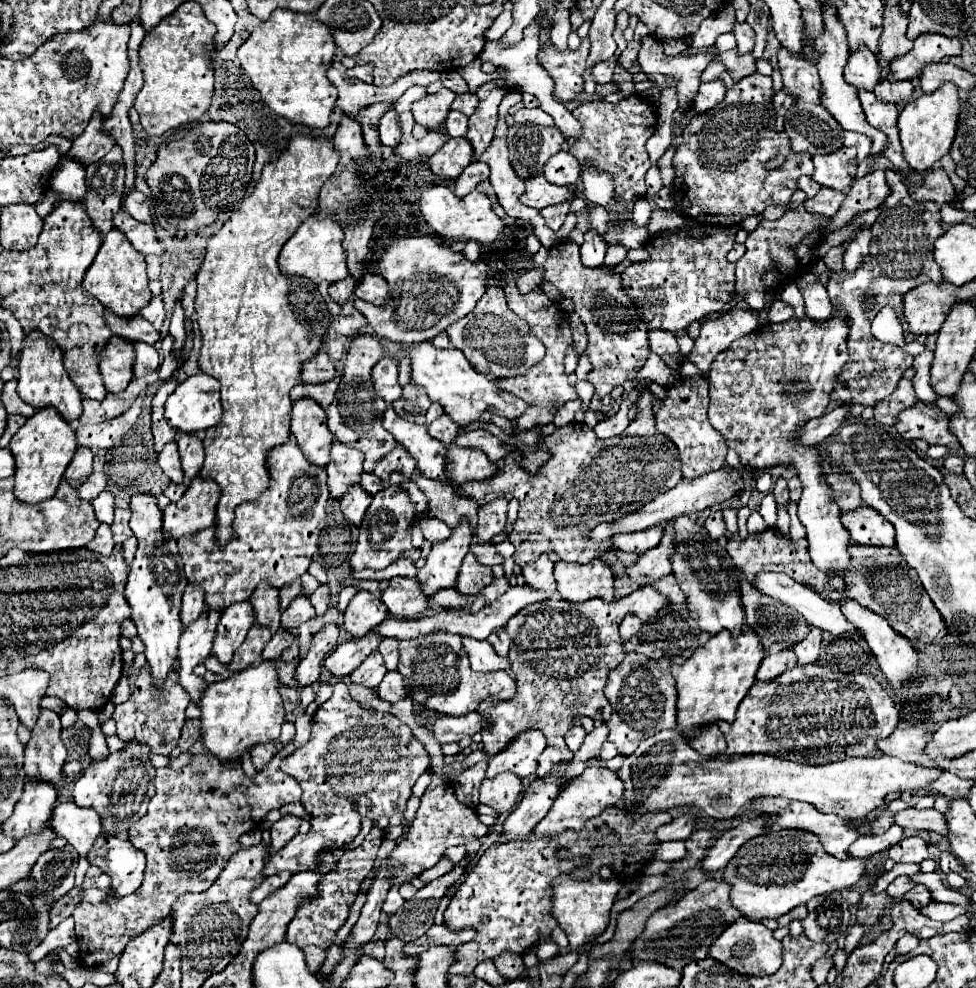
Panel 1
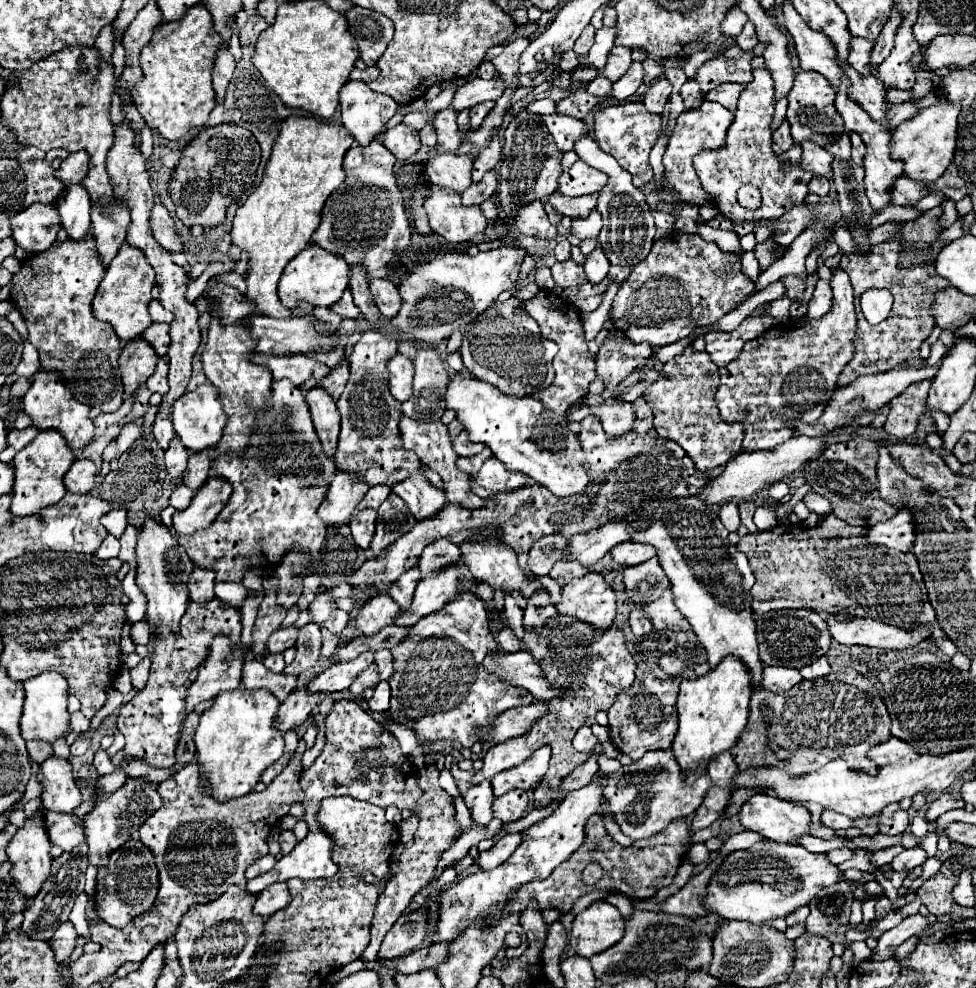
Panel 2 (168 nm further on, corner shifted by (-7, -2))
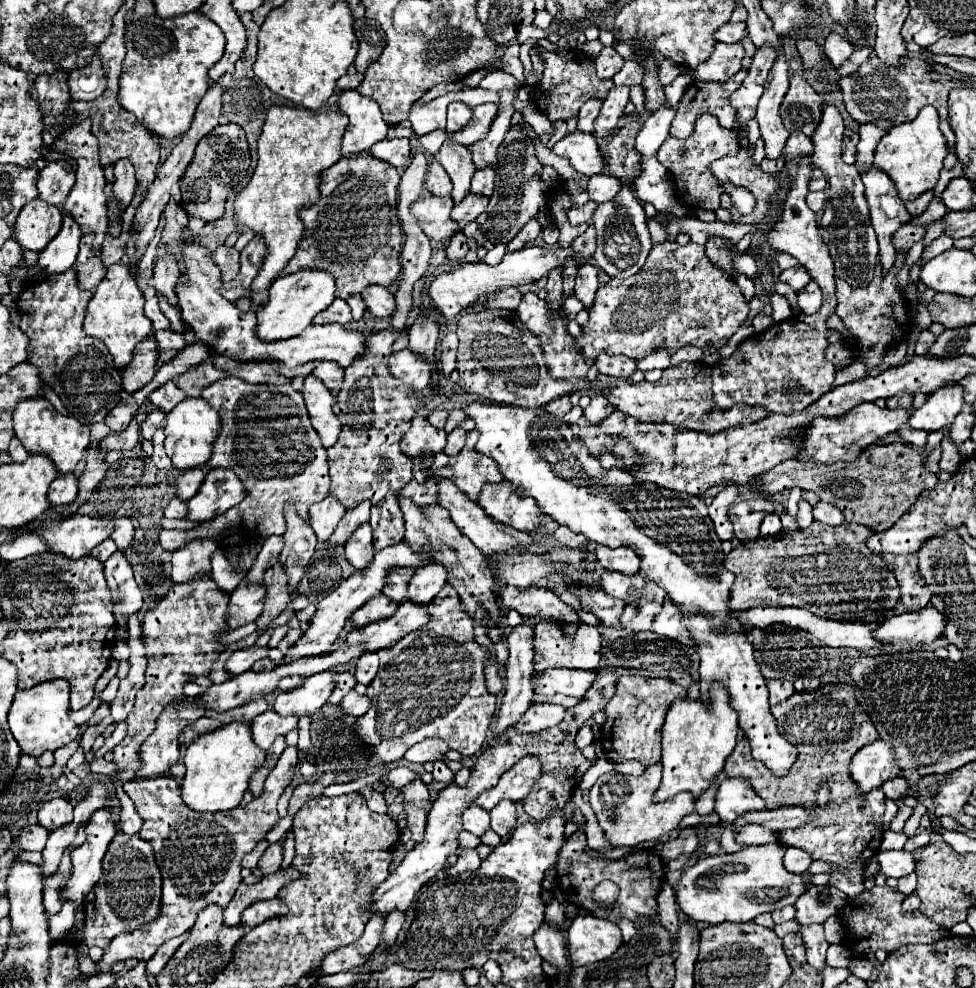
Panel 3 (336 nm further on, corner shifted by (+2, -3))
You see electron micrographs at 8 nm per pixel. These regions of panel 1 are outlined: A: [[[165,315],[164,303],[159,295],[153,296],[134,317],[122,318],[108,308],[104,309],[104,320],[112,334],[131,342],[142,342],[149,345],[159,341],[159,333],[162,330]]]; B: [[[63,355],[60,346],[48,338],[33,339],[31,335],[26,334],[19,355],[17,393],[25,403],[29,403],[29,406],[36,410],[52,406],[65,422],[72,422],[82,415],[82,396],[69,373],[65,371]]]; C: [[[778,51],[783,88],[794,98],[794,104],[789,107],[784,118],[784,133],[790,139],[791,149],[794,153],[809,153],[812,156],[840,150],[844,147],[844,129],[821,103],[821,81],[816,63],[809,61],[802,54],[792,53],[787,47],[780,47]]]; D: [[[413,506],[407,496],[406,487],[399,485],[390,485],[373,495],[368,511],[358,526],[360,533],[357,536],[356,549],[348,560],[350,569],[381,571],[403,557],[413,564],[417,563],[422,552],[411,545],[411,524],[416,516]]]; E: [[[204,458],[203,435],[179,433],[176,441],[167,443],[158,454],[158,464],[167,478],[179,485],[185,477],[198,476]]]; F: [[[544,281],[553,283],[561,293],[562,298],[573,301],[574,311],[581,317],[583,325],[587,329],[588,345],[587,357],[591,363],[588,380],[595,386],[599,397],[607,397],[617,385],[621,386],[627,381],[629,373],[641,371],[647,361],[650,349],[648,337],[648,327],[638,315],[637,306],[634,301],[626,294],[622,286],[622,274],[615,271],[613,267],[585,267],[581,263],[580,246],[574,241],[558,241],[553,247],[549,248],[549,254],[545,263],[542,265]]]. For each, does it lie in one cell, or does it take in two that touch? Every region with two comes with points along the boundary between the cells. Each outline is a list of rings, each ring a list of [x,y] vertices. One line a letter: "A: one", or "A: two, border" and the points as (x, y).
A: two, border (138, 315), (145, 318), (159, 332)
B: one
C: one
D: one
E: two, border (176, 441), (182, 473), (185, 476)
F: one

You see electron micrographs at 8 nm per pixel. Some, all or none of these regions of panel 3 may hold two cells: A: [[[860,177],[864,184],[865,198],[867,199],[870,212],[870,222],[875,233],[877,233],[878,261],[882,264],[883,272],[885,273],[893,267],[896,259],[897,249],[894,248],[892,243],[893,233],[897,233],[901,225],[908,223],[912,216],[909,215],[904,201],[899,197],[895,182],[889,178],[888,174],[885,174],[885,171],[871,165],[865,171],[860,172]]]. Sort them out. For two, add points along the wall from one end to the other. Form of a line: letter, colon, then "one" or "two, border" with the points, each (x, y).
A: one

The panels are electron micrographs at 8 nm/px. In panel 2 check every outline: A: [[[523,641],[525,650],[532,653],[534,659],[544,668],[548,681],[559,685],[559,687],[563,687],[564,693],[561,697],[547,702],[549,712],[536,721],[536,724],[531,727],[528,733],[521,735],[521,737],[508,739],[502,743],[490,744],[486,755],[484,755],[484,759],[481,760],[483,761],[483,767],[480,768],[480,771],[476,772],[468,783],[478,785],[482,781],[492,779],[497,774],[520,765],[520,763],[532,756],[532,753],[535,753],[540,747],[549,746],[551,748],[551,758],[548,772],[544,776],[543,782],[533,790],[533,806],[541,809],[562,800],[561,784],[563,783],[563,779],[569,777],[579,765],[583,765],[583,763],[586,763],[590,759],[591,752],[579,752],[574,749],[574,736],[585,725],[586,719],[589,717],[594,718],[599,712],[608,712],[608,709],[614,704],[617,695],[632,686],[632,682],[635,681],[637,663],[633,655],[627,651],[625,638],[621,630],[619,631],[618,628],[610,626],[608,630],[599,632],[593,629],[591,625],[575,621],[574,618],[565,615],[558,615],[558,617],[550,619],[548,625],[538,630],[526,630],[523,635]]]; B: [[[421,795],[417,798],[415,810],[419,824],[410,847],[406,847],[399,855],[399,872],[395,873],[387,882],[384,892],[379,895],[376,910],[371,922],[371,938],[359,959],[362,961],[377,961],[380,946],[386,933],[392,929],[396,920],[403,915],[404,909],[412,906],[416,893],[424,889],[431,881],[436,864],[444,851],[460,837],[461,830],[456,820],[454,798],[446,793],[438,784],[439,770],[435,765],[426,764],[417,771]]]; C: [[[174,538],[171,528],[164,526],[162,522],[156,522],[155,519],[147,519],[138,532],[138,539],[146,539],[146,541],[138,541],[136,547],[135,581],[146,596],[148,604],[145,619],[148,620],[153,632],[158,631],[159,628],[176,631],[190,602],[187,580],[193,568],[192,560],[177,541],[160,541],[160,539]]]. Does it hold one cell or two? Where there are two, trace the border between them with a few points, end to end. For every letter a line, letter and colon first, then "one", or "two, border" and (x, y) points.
A: one
B: one
C: one

